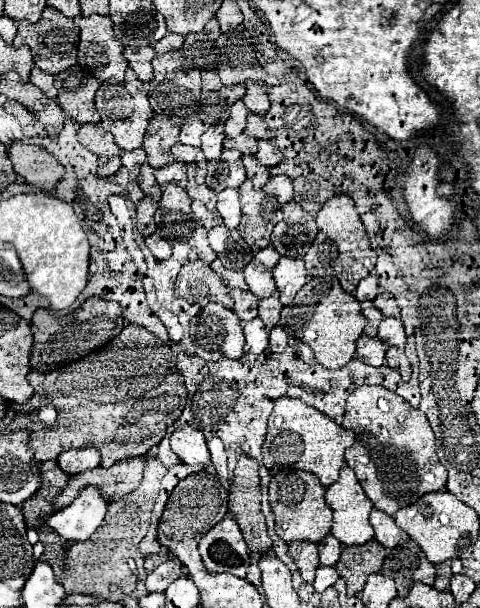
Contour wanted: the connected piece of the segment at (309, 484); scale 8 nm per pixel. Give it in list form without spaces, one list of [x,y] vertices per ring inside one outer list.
[[[280,471],[272,477],[268,495],[270,495],[270,507],[276,517],[276,533],[282,541],[322,541],[330,533],[332,525],[332,509],[324,501],[324,487],[320,485],[318,477],[308,471]]]

